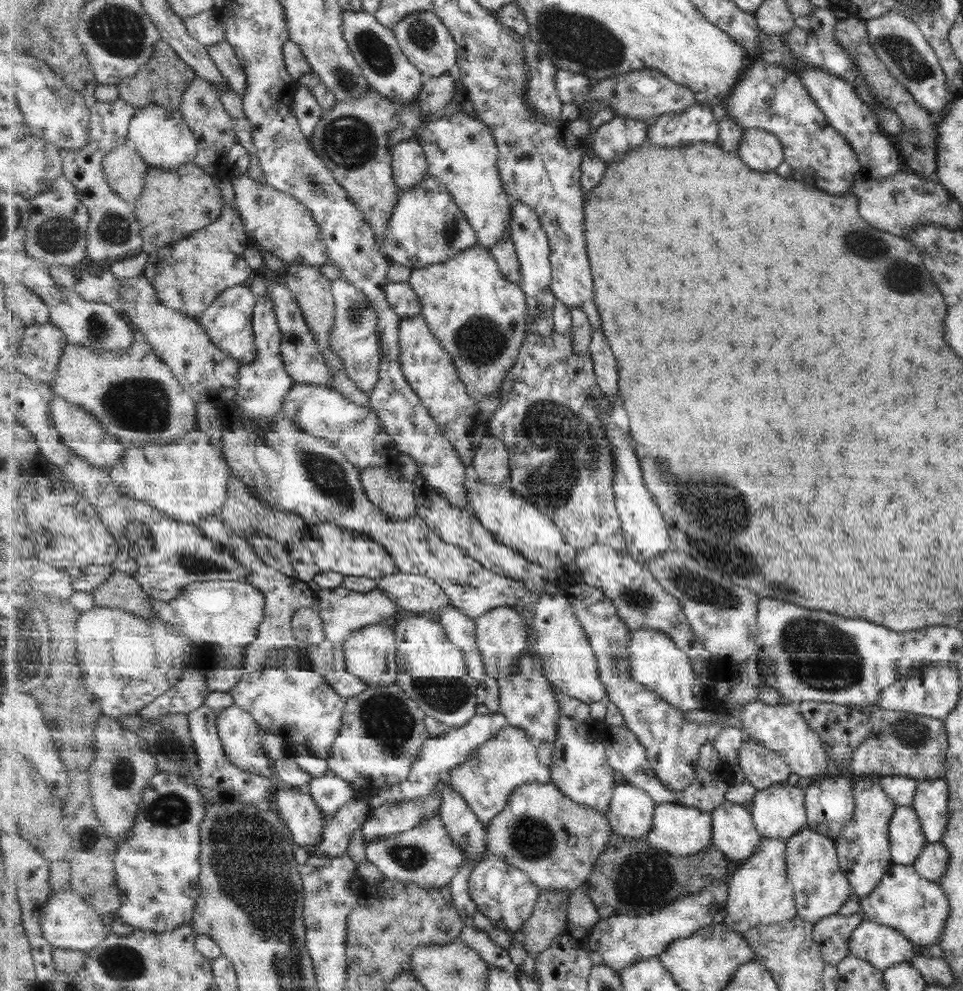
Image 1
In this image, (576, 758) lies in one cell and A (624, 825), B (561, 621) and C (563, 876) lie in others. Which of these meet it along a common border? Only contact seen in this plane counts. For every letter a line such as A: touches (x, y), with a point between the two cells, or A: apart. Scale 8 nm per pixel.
A: touches (610, 801)
B: touches (571, 696)
C: touches (577, 801)

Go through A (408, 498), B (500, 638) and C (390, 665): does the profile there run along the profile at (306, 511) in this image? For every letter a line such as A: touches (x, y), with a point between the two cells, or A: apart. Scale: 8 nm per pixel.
A: touches (377, 505)
B: touches (492, 609)
C: apart

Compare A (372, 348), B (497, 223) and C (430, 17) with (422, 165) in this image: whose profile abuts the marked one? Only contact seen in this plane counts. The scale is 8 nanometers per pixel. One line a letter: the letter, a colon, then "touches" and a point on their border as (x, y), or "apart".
A: apart
B: touches (424, 155)
C: apart

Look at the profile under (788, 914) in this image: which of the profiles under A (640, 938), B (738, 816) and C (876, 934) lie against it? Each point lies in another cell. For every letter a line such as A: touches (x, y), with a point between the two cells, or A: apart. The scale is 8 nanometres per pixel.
A: touches (727, 902)
B: touches (754, 853)
C: apart

